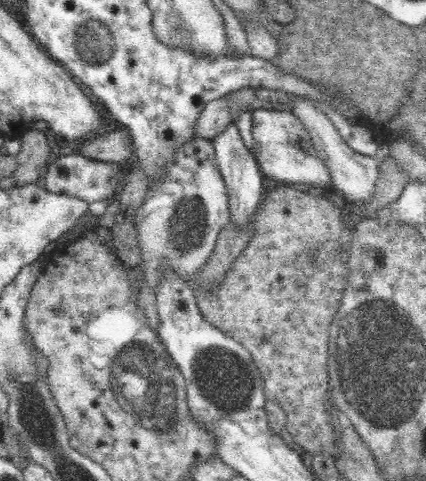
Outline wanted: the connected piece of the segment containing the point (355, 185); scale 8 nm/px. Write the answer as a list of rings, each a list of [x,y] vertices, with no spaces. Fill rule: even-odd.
[[[292,99],[288,103],[292,106],[290,112],[304,125],[314,143],[316,153],[324,160],[326,168],[330,170],[332,190],[341,192],[347,199],[349,206],[362,205],[364,201],[368,201],[370,195],[374,195],[379,179],[379,162],[376,156],[366,156],[354,152],[344,142],[332,121],[312,103],[305,100],[296,101],[296,99]]]

